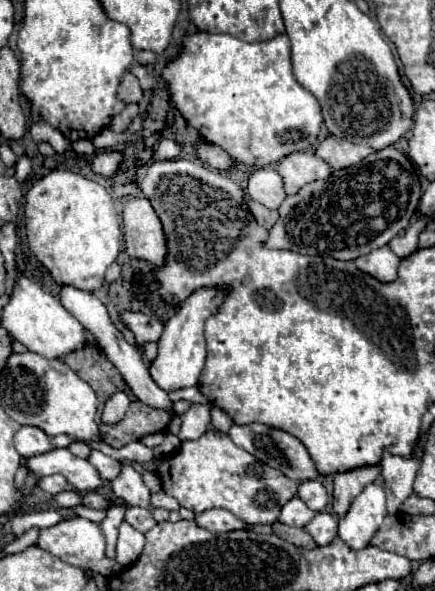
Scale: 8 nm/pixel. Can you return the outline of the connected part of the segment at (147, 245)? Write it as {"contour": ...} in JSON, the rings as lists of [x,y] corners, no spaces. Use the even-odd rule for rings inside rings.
{"contour":[[[137,197],[123,209],[123,231],[127,253],[133,259],[143,259],[153,265],[163,265],[167,257],[167,239],[161,219],[149,199]]]}

